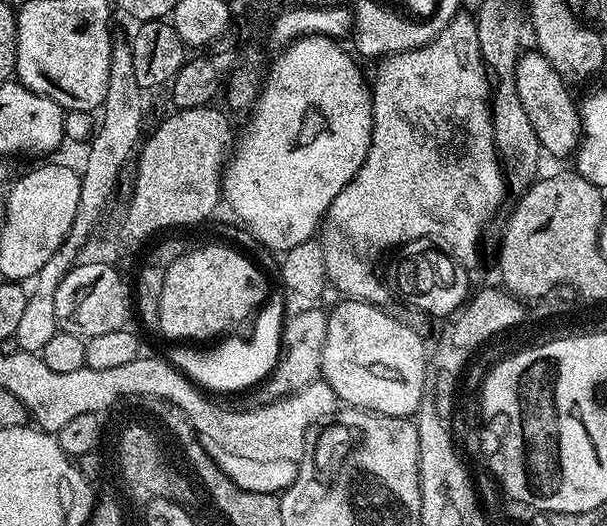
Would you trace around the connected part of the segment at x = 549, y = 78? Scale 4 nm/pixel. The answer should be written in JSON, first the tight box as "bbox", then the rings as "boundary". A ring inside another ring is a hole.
{"bbox":[516,49,582,159],"boundary":[[[531,49],[517,60],[516,87],[517,95],[531,120],[542,150],[548,156],[550,154],[561,159],[567,156],[570,158],[579,146],[582,128],[580,108],[576,100],[573,101],[564,78],[555,71],[554,65],[545,56]]]}

